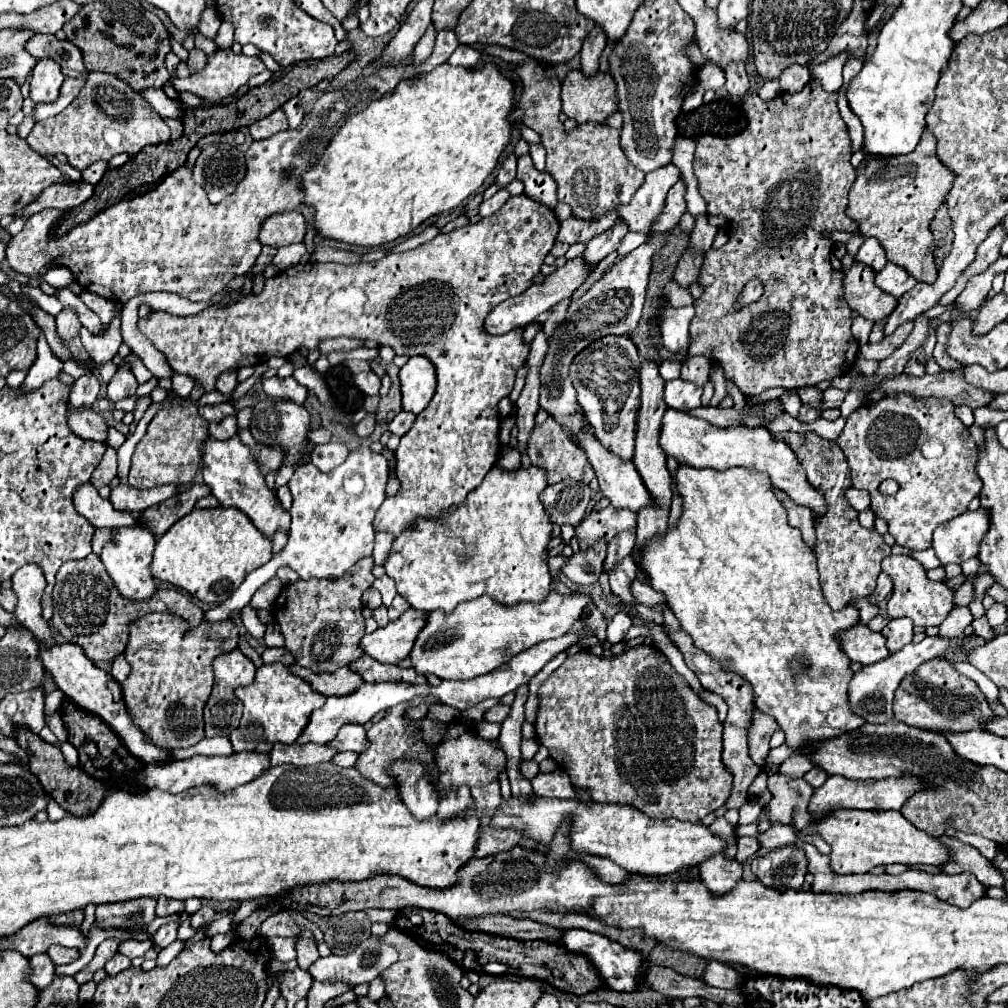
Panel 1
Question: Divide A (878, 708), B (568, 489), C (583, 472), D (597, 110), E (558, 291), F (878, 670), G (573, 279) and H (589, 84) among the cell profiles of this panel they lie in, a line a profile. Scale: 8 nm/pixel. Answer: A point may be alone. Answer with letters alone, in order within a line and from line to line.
A F
B
C
D H
E G

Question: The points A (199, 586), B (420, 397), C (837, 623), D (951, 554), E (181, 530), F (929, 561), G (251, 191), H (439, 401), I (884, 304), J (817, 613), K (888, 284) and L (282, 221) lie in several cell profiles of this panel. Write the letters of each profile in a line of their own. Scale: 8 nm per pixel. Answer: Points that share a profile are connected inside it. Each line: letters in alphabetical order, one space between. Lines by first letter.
A E
B
C J
D
F
G
H
I
K
L

